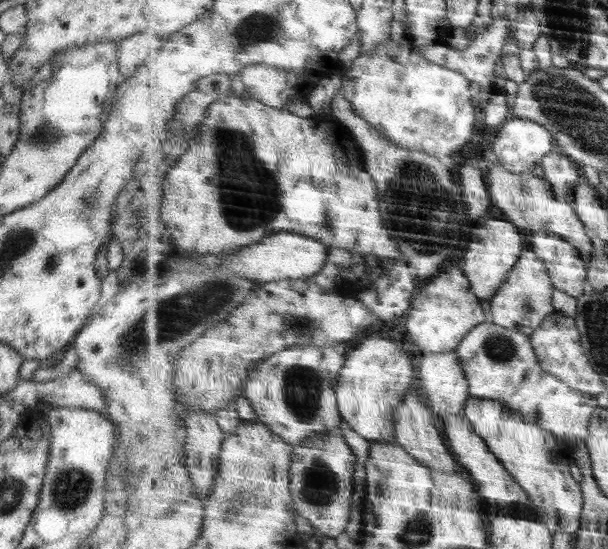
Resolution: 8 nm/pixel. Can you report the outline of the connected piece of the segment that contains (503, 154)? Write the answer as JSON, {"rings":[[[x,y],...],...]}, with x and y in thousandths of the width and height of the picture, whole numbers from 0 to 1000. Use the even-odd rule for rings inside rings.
{"rings":[[[842,211],[839,219],[827,226],[821,244],[822,250],[819,250],[816,264],[813,264],[813,275],[819,282],[816,295],[829,299],[829,304],[849,315],[872,313],[882,308],[916,266],[906,233],[900,233],[893,224],[885,224],[882,219]]]}

